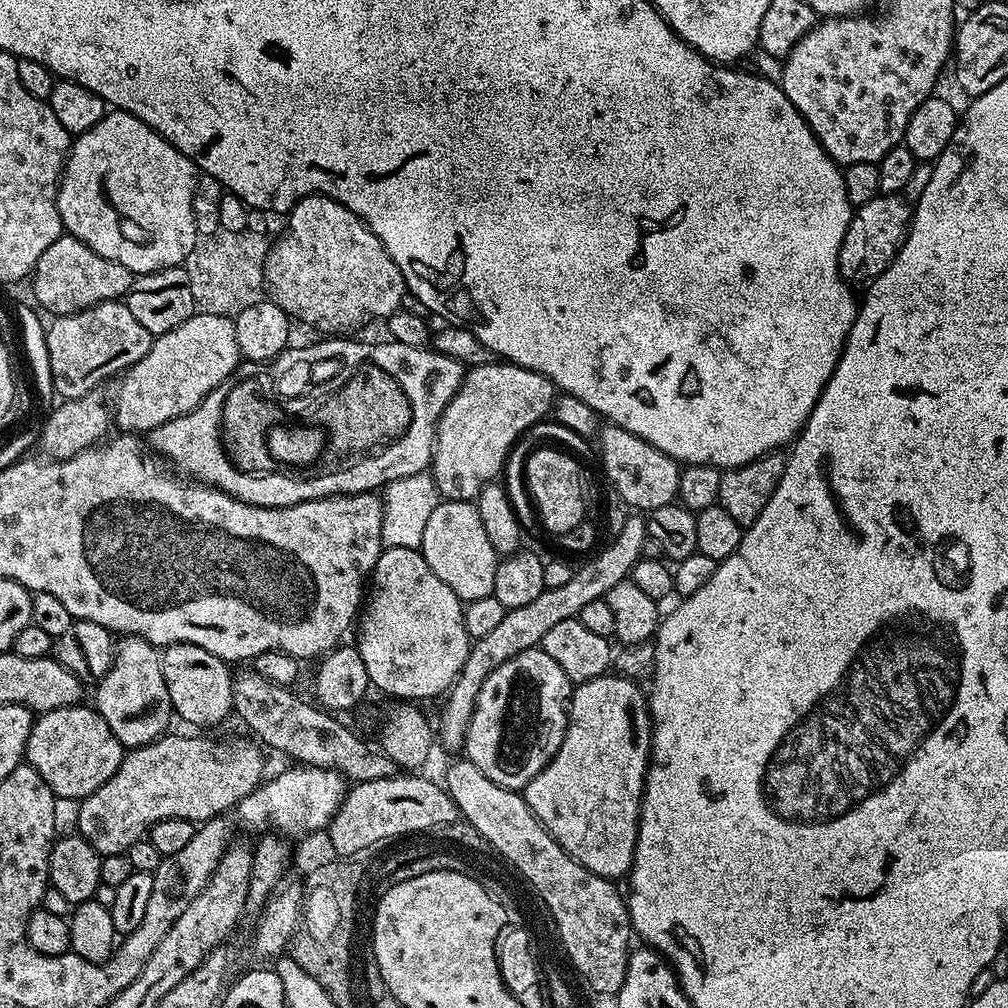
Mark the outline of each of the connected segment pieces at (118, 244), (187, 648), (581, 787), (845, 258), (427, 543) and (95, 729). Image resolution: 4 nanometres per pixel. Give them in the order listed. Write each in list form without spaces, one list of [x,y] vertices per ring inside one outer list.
[[[108,110],[98,122],[98,126],[86,130],[72,141],[72,147],[68,150],[68,159],[64,162],[64,175],[60,177],[56,189],[58,214],[62,218],[64,231],[67,235],[78,238],[78,242],[86,242],[86,246],[90,246],[90,250],[94,250],[94,254],[102,254],[102,258],[110,258],[110,262],[118,262],[134,274],[157,272],[163,268],[175,268],[183,265],[198,239],[194,226],[194,186],[197,175],[198,169],[192,160],[186,158],[186,154],[178,151],[171,142],[158,135],[150,126],[146,126],[146,122],[134,118],[134,114],[129,112]]]
[[[169,644],[160,652],[162,662],[162,674],[166,678],[166,690],[170,694],[173,713],[180,716],[188,724],[193,724],[193,729],[208,730],[215,724],[223,722],[227,716],[233,715],[232,711],[232,677],[233,673],[228,672],[229,665],[225,661],[218,659],[210,650],[202,650],[202,646],[193,644]]]
[[[605,674],[598,678],[590,678],[585,684],[577,684],[572,689],[570,703],[568,705],[568,728],[562,738],[562,746],[552,755],[552,760],[536,775],[533,780],[522,790],[524,800],[530,806],[530,810],[542,822],[542,826],[558,843],[566,854],[570,854],[586,870],[594,874],[604,876],[606,879],[616,882],[627,877],[632,870],[632,859],[636,853],[636,839],[640,829],[640,810],[644,799],[644,779],[648,773],[648,765],[652,759],[652,716],[648,712],[648,698],[643,688],[637,681],[617,674]]]
[[[883,194],[870,198],[870,202],[859,205],[858,228],[864,235],[864,244],[852,245],[845,242],[840,248],[840,275],[845,281],[871,281],[881,276],[896,259],[898,250],[904,245],[904,237],[908,234],[908,226],[912,223],[913,205],[904,201],[903,195],[885,196]]]
[[[441,499],[434,514],[430,514],[430,519],[426,521],[426,531],[422,533],[422,542],[418,551],[426,558],[430,570],[434,570],[434,574],[438,574],[438,578],[446,582],[450,590],[454,590],[454,594],[461,602],[474,598],[486,598],[492,594],[498,557],[494,546],[490,546],[490,537],[482,526],[482,517],[479,516],[473,501]]]
[[[84,707],[41,712],[32,721],[26,763],[42,774],[42,782],[56,797],[83,800],[114,775],[126,751],[95,707]]]

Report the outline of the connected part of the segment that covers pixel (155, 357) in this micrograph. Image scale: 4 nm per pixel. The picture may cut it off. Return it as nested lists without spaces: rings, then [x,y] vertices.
[[[197,311],[186,322],[174,326],[174,330],[163,332],[153,339],[150,350],[132,367],[119,377],[118,395],[114,400],[114,424],[124,434],[147,434],[158,426],[170,422],[193,410],[242,362],[238,350],[238,338],[234,334],[235,319],[231,316],[219,316]]]

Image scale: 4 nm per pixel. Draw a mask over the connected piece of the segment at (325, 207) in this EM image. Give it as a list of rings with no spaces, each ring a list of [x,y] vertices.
[[[314,195],[302,198],[293,206],[291,212],[287,213],[286,220],[288,225],[284,228],[284,233],[277,240],[271,241],[268,257],[264,263],[264,282],[266,285],[267,295],[278,306],[282,306],[282,310],[293,321],[301,320],[304,324],[309,324],[312,328],[317,328],[320,334],[352,334],[355,333],[364,323],[370,322],[372,319],[385,319],[390,314],[394,314],[403,302],[406,293],[404,279],[402,278],[402,270],[398,270],[398,266],[394,262],[394,258],[390,258],[390,254],[386,250],[386,246],[382,246],[382,242],[367,228],[360,216],[351,212],[346,206],[342,206],[337,200],[332,200],[328,196]]]

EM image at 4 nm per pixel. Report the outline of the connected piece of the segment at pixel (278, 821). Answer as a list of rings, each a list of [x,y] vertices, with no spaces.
[[[288,766],[285,772],[280,772],[276,777],[265,779],[259,788],[255,788],[242,802],[237,804],[234,809],[234,816],[240,819],[240,824],[250,831],[260,834],[265,831],[264,828],[269,823],[276,827],[273,828],[277,833],[285,837],[304,836],[307,832],[316,832],[327,829],[329,822],[334,818],[338,806],[344,801],[346,791],[346,781],[341,773],[332,768],[314,768],[311,766]]]

